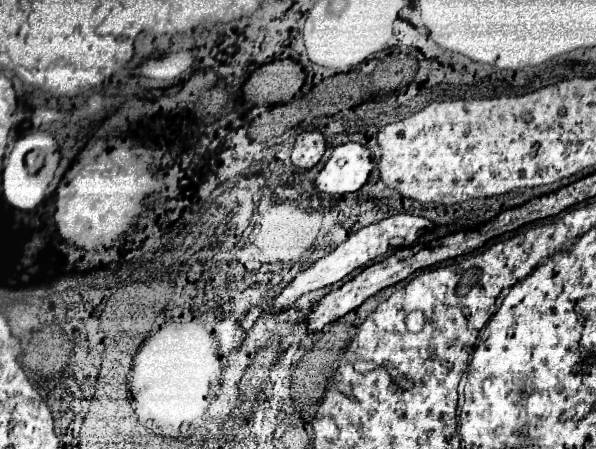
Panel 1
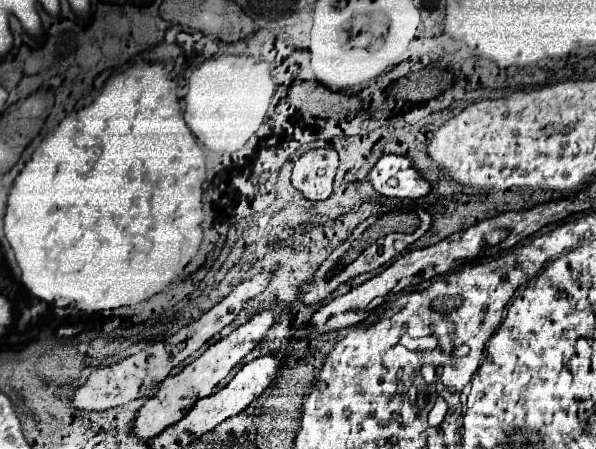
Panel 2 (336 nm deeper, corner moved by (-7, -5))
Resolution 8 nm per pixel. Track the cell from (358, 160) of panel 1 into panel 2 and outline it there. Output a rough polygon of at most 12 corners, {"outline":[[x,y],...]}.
{"outline":[[383,155],[367,173],[385,197],[417,199],[429,183],[407,157]]}

